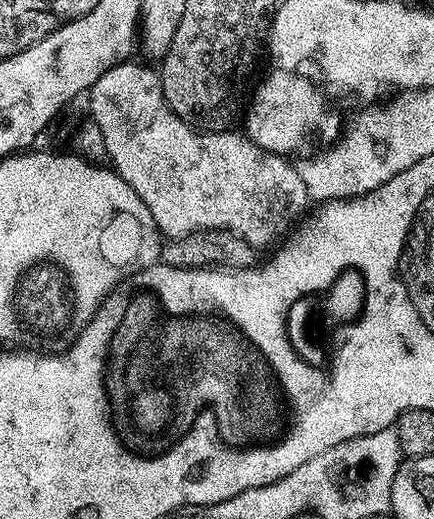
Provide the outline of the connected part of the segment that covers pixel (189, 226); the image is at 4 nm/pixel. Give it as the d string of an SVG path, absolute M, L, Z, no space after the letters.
M135 60L119 62L98 76L92 89L87 91L87 98L91 121L102 128L102 136L106 139L111 169L138 192L142 204L150 208L150 216L154 216L156 229L165 239L178 240L205 231L206 226L222 226L226 229L223 231L233 232L253 248L271 247L293 229L294 223L305 213L304 208L310 204L302 176L298 176L295 165L291 161L288 163L285 155L254 144L247 133L205 132L181 120L166 104L160 75L155 69L147 70Z

